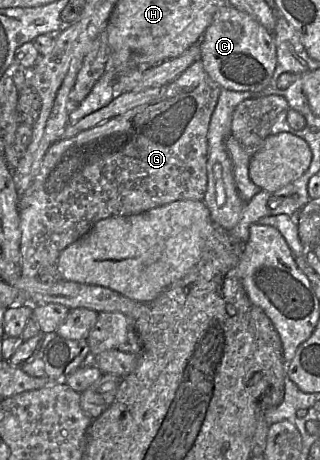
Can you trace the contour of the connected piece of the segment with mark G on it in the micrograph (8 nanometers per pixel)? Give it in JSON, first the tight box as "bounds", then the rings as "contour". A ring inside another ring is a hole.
{"bounds":[19,60,222,278],"contour":[[[199,60],[164,86],[162,94],[154,101],[74,137],[54,142],[45,154],[34,182],[19,201],[21,276],[34,278],[42,268],[57,264],[60,253],[102,219],[136,215],[179,200],[204,201],[207,135],[222,89],[210,78]]]}

